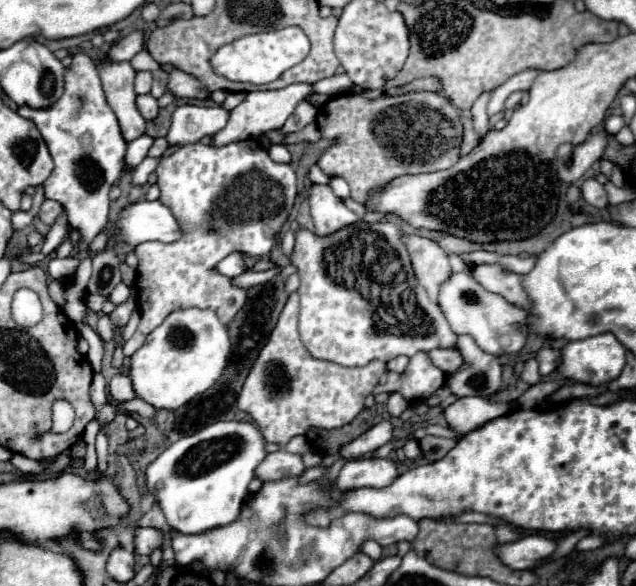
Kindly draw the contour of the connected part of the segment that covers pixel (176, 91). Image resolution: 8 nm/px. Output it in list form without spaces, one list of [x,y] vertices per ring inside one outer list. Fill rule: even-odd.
[[[172,69],[168,73],[166,91],[174,97],[192,97],[192,99],[206,99],[208,97],[202,91],[202,83],[198,83],[196,79],[190,79],[190,75],[186,75],[184,71],[178,71],[178,69]]]

